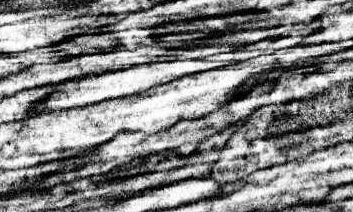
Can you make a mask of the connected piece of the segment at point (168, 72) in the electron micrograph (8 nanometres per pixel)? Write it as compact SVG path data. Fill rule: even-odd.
M171 61L171 63L149 63L149 65L135 65L129 69L119 69L119 71L105 71L105 73L97 73L97 75L85 75L79 79L69 79L63 83L63 89L55 89L55 93L47 95L43 101L43 111L57 111L57 109L69 109L69 107L83 107L89 103L99 103L103 99L115 99L115 97L123 97L123 95L133 95L133 93L141 93L147 91L155 85L163 85L169 83L173 79L185 77L185 75L193 75L193 73L201 73L207 69L215 69L221 63L213 63L213 61Z

